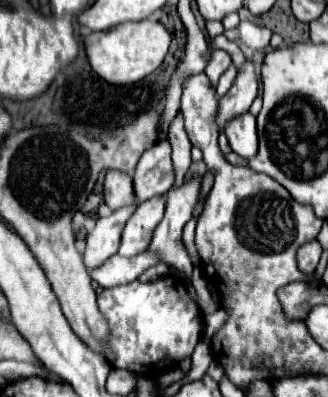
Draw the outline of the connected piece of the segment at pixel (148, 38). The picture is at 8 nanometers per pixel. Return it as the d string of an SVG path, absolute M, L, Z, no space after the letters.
M152 20L124 22L104 32L92 32L90 36L84 38L92 70L110 84L134 84L152 74L164 62L170 42L172 42L170 32L160 22Z

